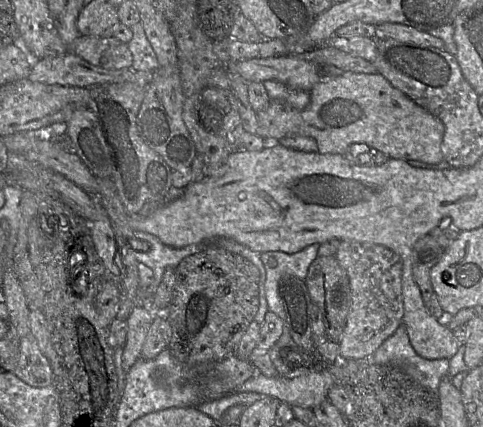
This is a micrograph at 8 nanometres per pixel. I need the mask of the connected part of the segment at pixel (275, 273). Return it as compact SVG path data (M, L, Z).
M315 243L294 253L281 251L260 253L260 258L266 270L264 289L268 308L283 321L285 320L286 313L278 293L279 280L283 275L289 274L304 281L310 264L318 256L318 248L319 244Z

